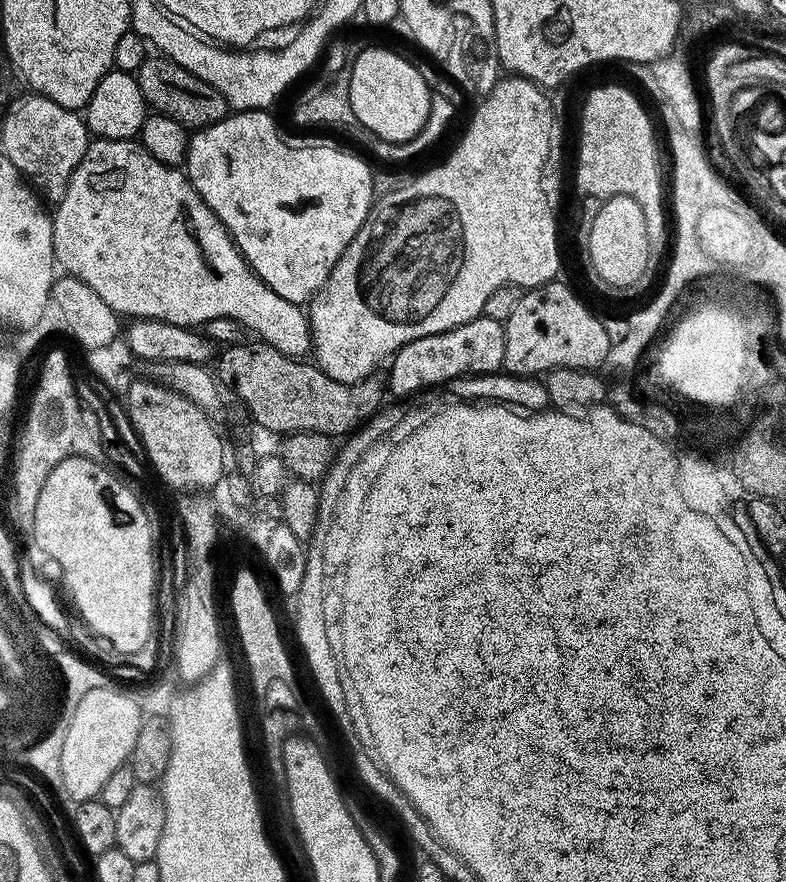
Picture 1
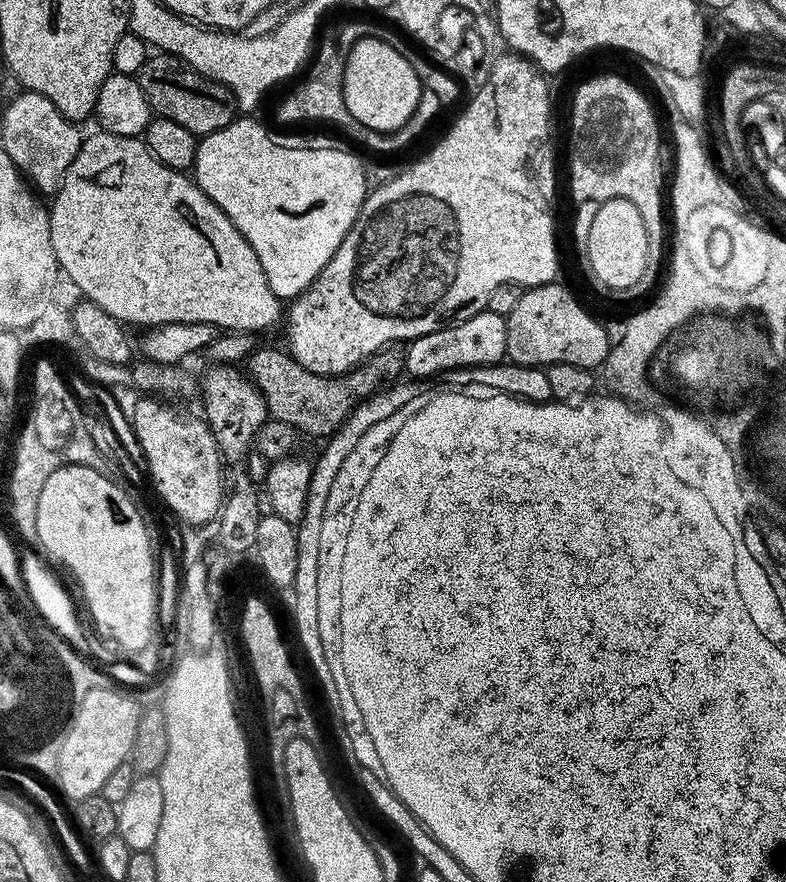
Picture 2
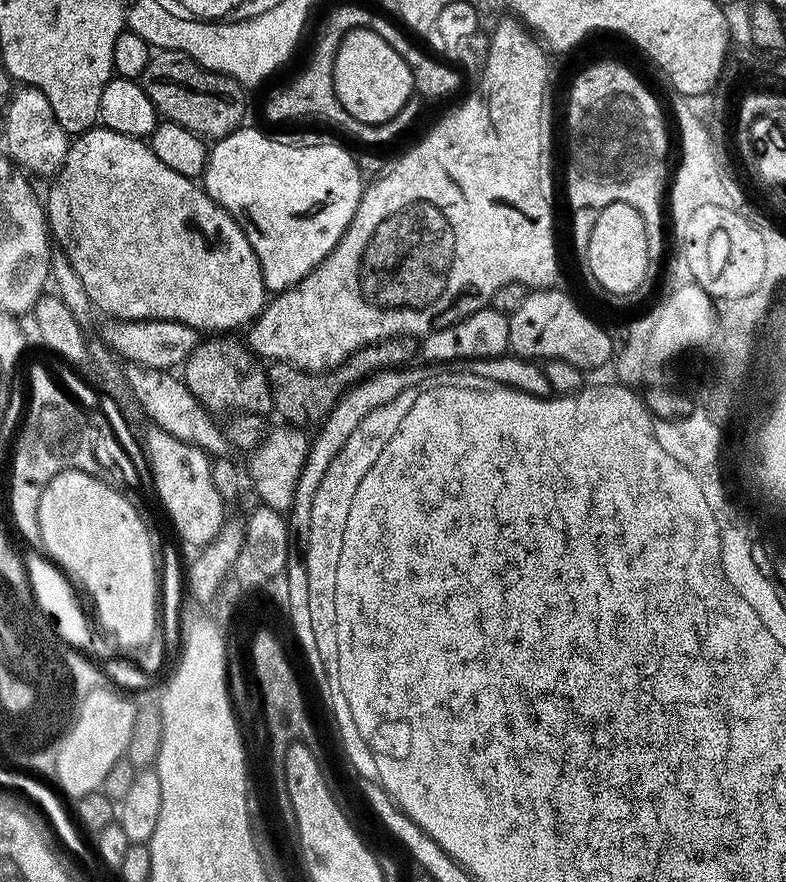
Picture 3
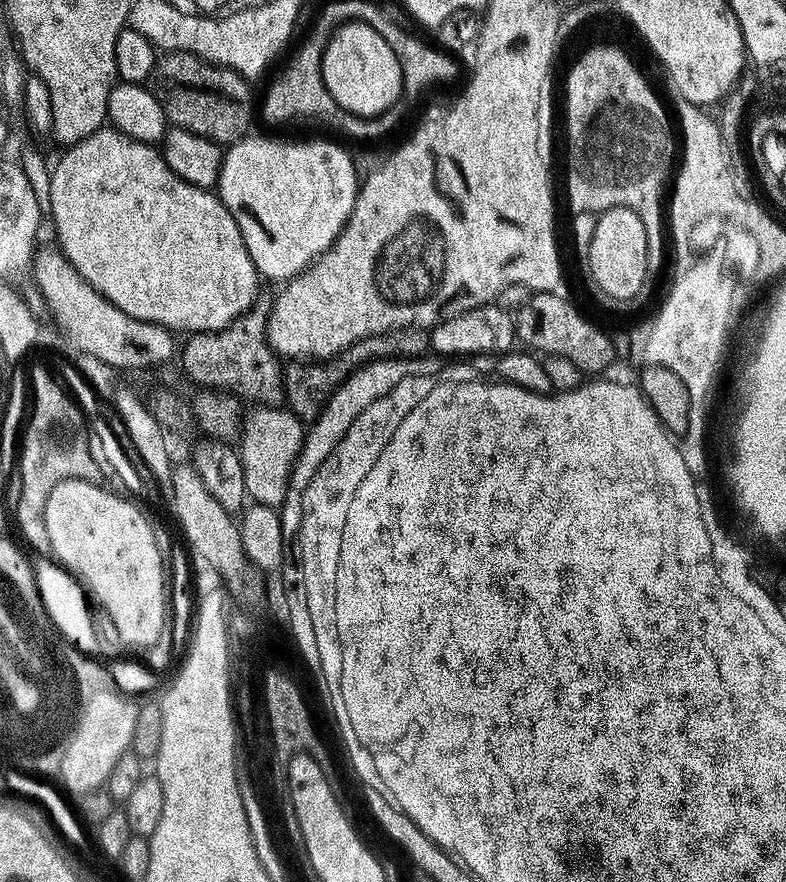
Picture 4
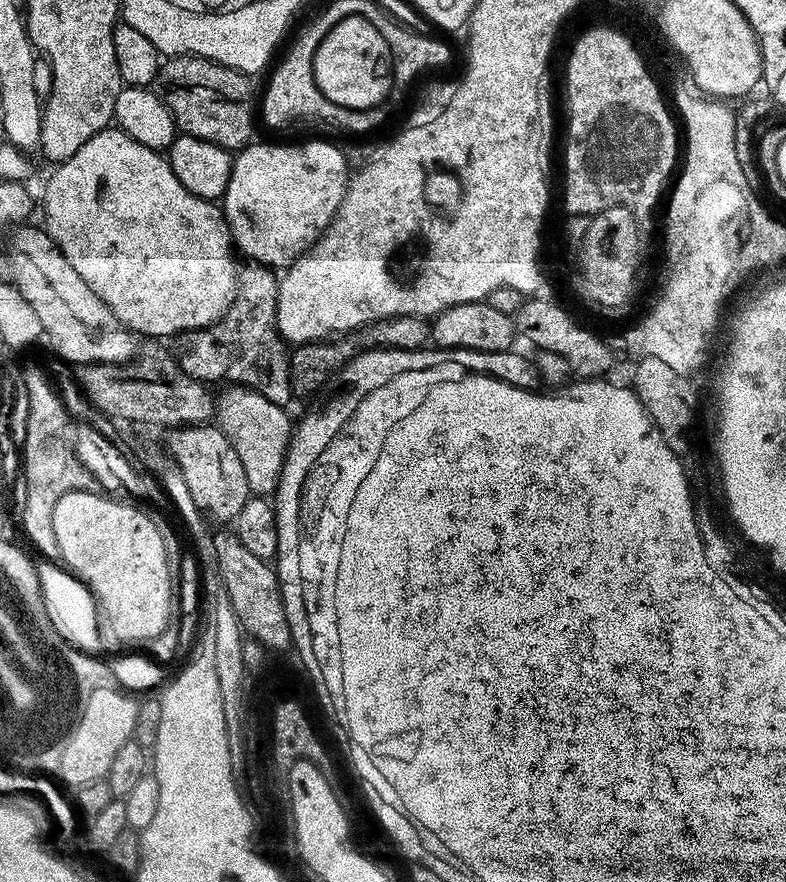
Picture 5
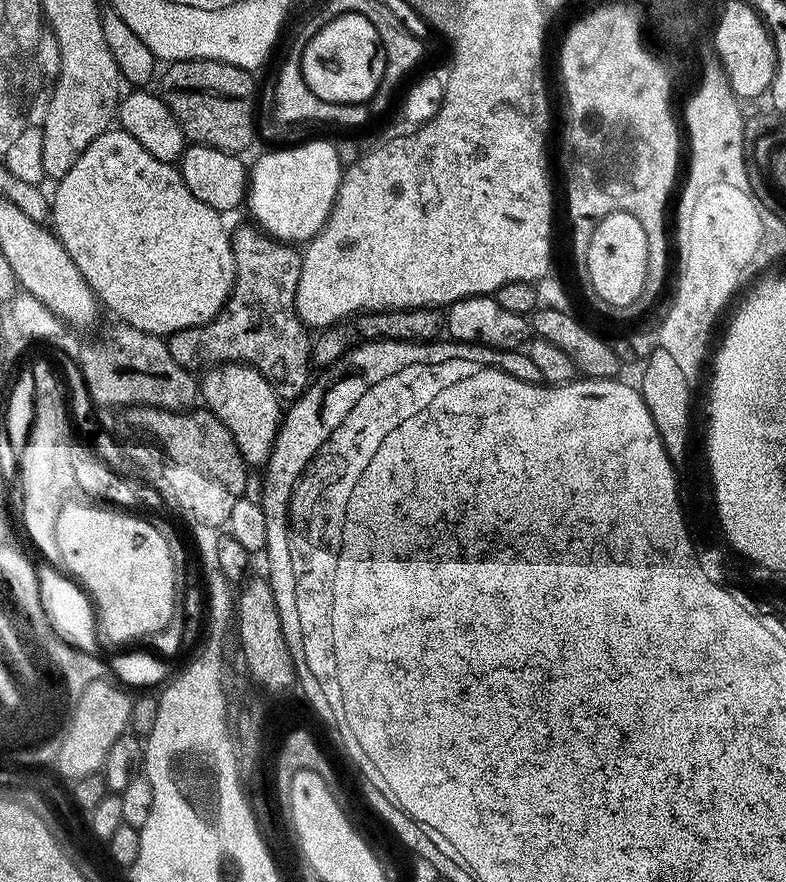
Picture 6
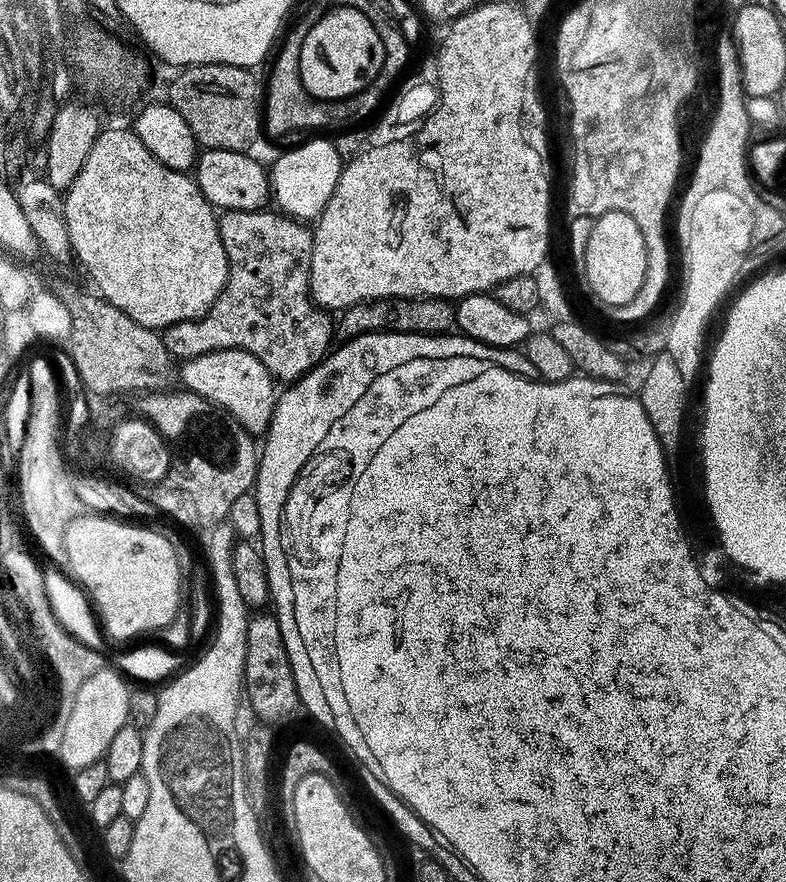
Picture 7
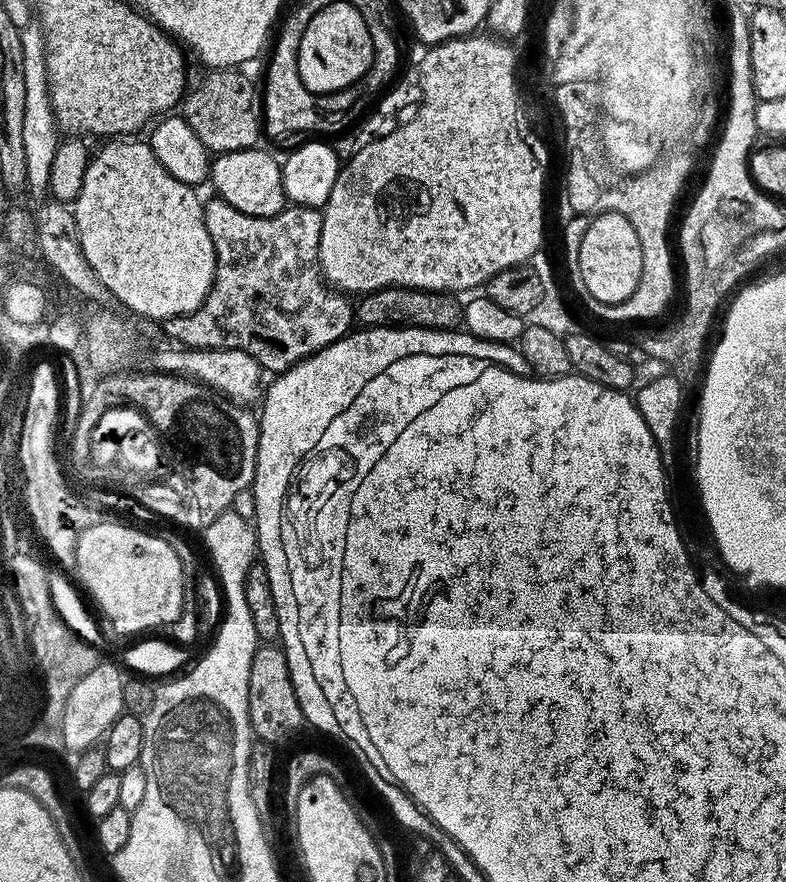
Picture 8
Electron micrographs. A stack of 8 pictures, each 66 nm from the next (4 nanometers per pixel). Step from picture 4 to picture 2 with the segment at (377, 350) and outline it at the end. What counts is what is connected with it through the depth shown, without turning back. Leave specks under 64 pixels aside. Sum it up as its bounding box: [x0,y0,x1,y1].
[247,346,406,437]

